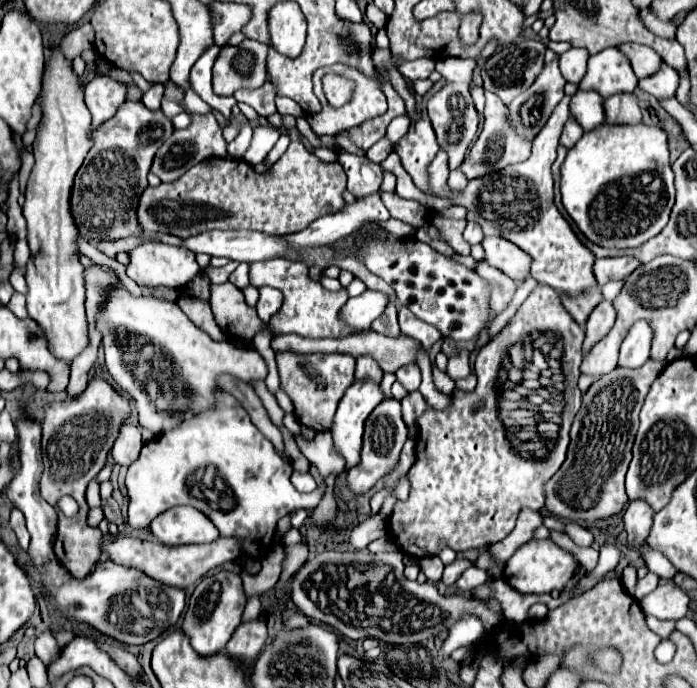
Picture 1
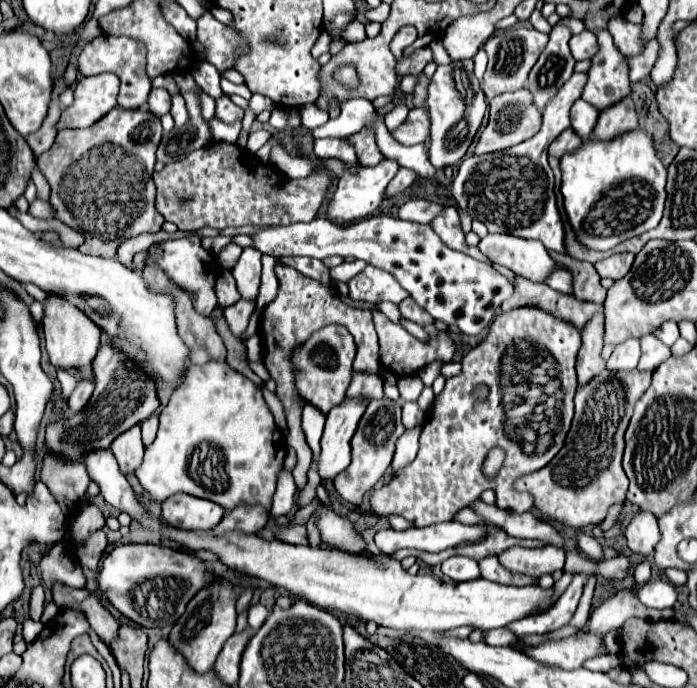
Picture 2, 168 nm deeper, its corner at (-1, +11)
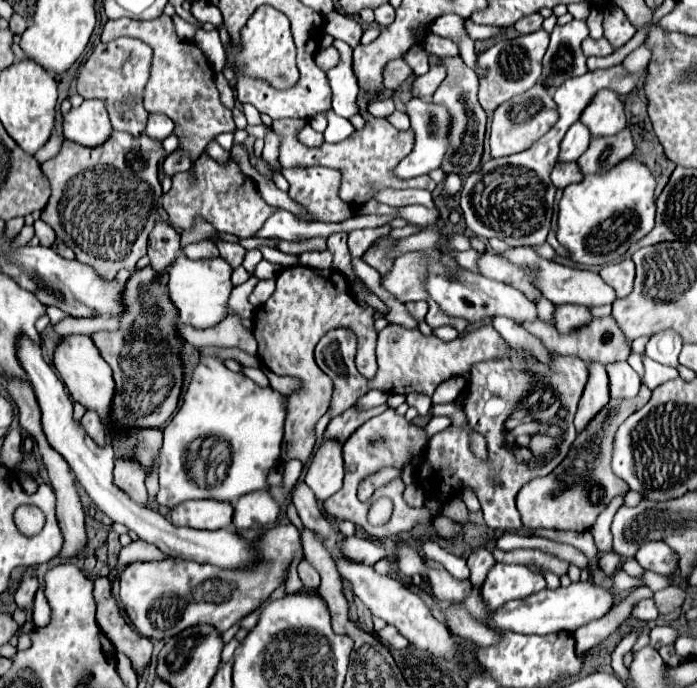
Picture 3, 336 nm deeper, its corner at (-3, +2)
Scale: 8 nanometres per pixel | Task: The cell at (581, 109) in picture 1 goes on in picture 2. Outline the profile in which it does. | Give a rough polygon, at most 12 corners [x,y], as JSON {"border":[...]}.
{"border":[[578,98],[570,116],[582,138],[596,126],[598,110]]}

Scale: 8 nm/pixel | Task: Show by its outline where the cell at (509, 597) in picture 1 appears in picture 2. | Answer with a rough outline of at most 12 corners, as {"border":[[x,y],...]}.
{"border":[[452,556],[442,562],[442,574],[454,582],[480,578],[476,560]]}

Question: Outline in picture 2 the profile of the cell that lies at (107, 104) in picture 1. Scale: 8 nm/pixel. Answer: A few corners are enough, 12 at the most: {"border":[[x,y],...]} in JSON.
{"border":[[112,72],[82,76],[56,128],[86,128],[116,106]]}

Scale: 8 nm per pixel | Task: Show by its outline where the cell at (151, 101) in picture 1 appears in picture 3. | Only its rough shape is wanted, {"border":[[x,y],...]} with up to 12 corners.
{"border":[[150,115],[146,135],[164,141],[172,135],[170,117]]}

